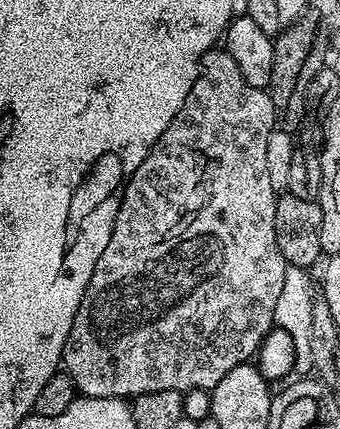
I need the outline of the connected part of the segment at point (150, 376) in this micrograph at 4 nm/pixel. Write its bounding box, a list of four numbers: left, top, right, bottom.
[62,46,288,398]

